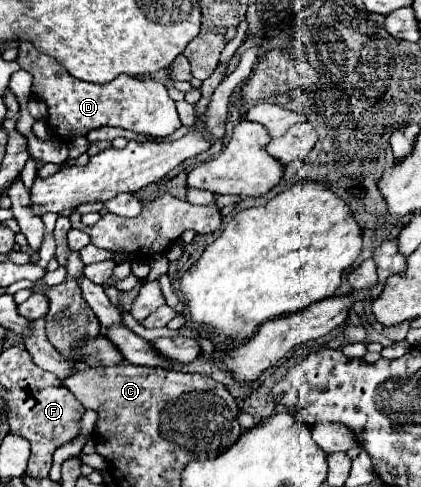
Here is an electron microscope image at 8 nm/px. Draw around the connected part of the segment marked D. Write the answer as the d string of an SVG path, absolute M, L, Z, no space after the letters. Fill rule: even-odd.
M21 41L17 63L33 75L33 95L43 99L49 111L47 123L51 133L63 141L85 137L91 129L99 127L121 127L135 133L151 137L169 137L175 129L181 127L175 101L167 95L163 83L153 79L139 79L129 75L119 75L109 83L97 85L71 77L53 57L37 51L29 41Z

